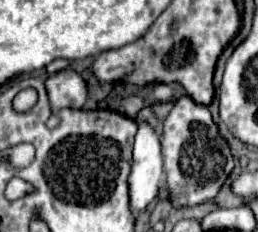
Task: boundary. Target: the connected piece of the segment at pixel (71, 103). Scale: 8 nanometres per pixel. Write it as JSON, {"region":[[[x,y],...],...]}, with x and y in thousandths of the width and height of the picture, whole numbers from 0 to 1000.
{"region":[[[240,302],[209,328],[186,328],[171,371],[202,483],[225,483],[240,466],[318,466],[341,414],[318,328],[287,302]]]}

